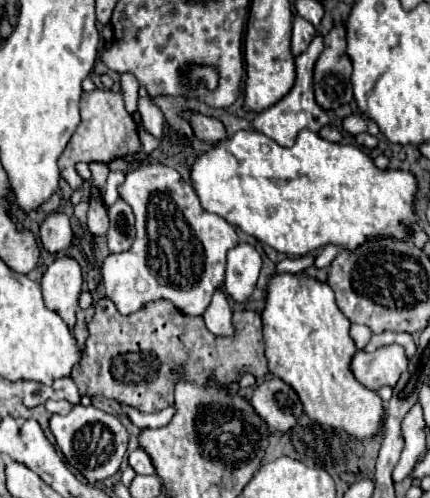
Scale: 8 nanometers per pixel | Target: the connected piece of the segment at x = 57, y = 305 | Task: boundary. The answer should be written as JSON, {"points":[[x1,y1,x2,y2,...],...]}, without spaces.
{"points":[[60,255,56,257,44,277,42,277,42,295,48,309,56,311,66,325,74,327,74,313,78,309,78,295,82,291,82,269,74,257]]}

